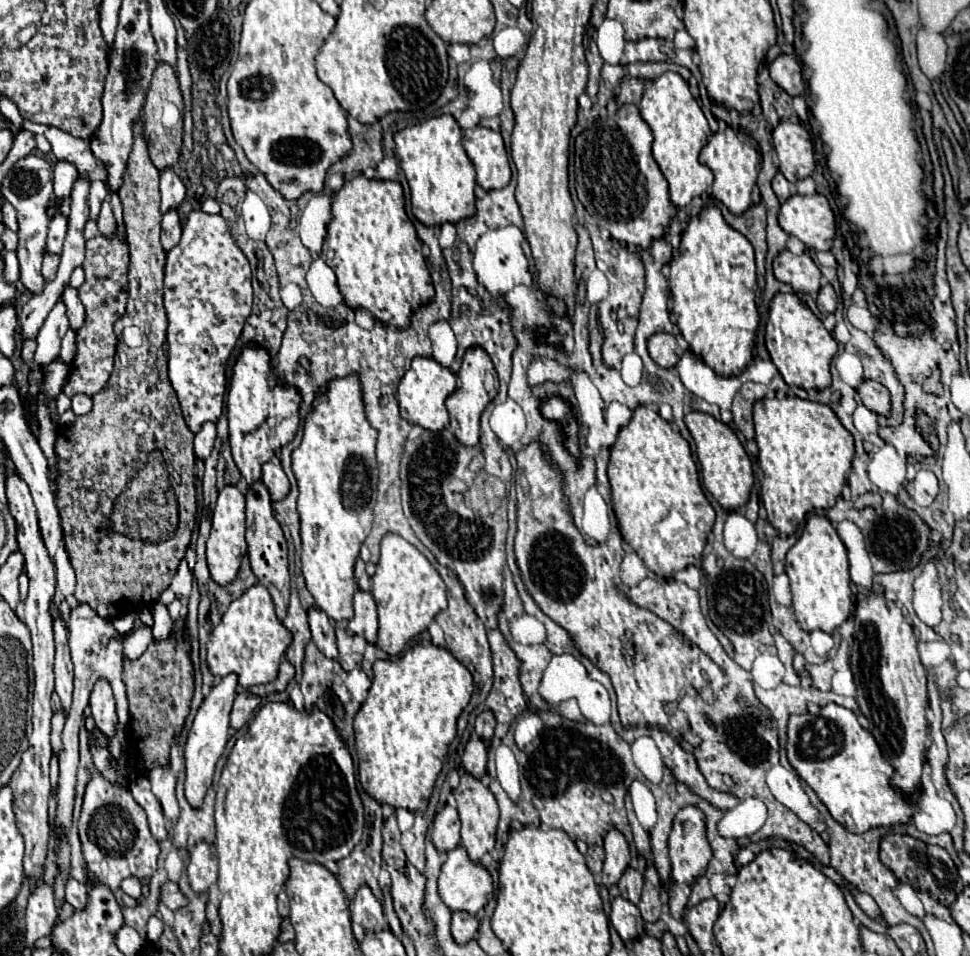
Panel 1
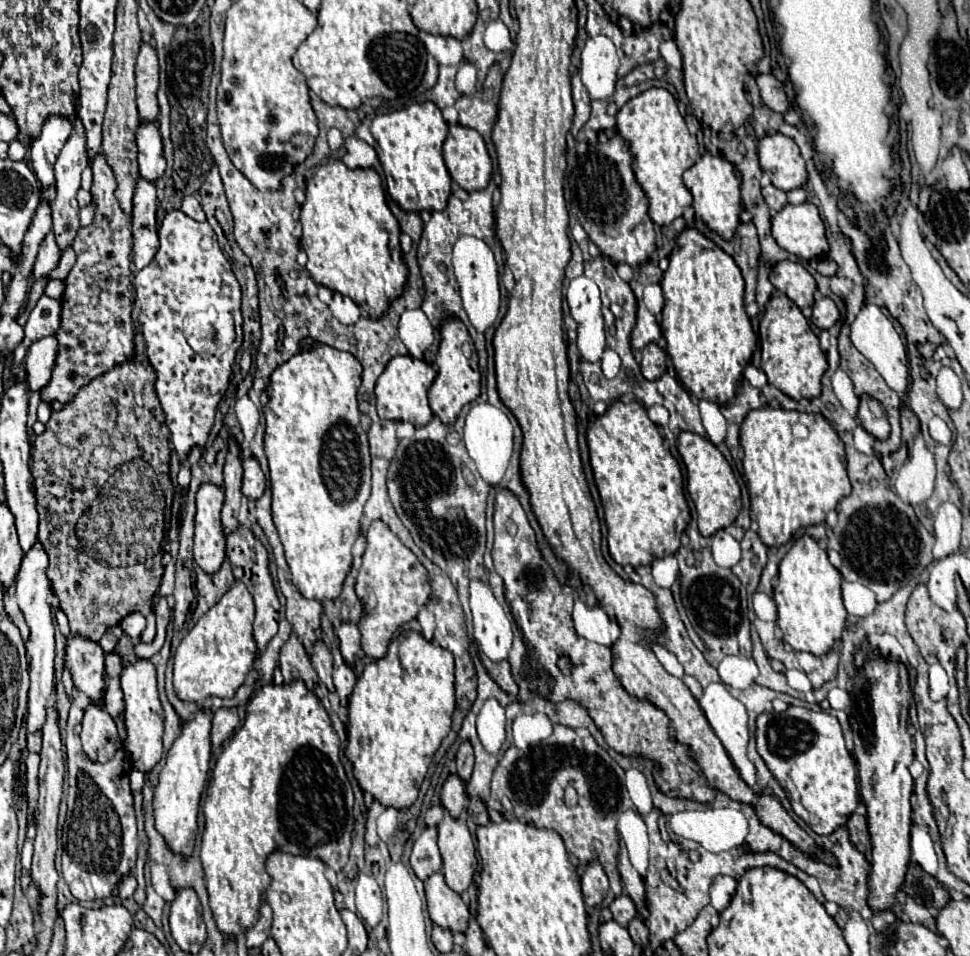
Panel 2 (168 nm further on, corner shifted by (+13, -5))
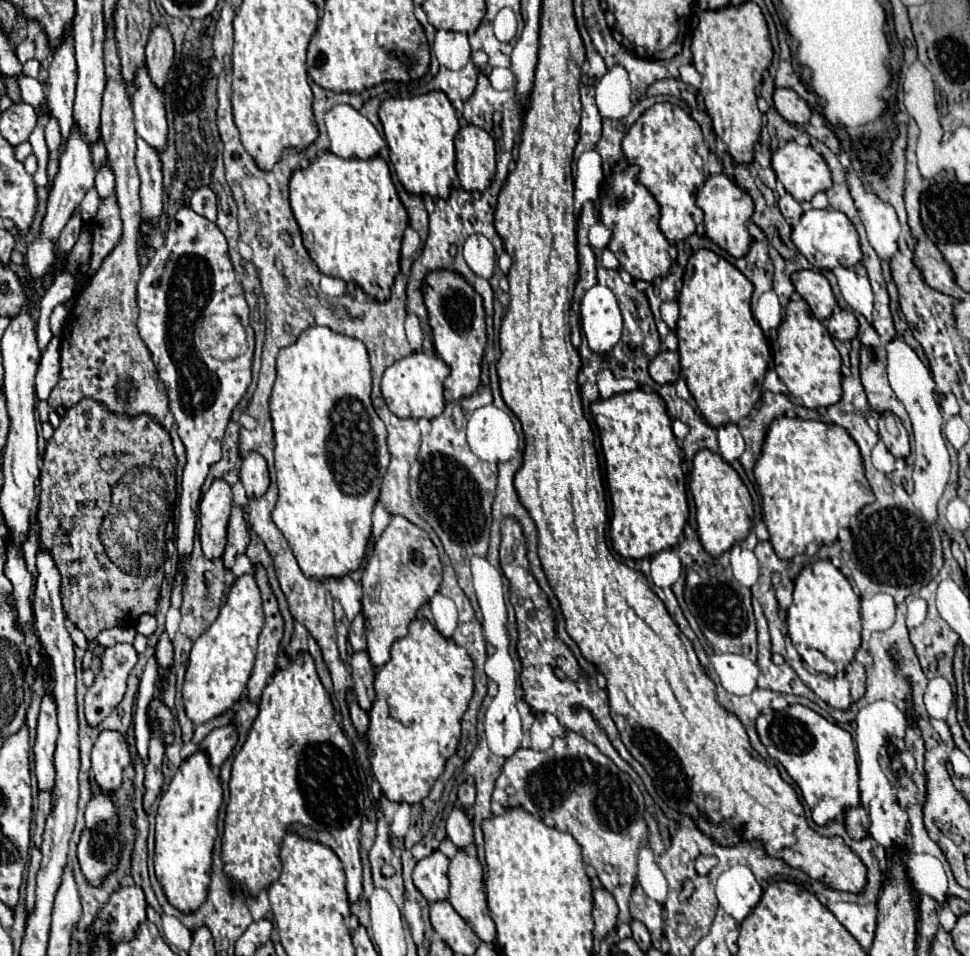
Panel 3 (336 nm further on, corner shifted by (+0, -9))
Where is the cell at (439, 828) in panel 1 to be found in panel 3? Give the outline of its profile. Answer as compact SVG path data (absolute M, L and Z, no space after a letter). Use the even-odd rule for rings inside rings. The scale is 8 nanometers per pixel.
M433 851L429 857L425 857L415 865L413 883L429 903L447 899L449 895L447 867L449 859L441 851Z

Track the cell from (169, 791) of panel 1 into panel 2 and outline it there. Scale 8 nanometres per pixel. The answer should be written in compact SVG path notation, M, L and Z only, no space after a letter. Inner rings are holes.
M138 659L124 667L122 671L122 691L126 701L126 749L132 767L146 773L150 771L162 757L162 719L160 719L160 699L156 687L156 665L150 659Z

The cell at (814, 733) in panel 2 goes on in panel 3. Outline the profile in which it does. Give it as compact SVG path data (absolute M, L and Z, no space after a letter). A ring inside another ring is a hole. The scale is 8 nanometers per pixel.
M789 705L781 711L765 709L757 719L757 735L769 757L779 761L797 783L817 825L833 821L845 807L859 805L857 751L845 729L829 723L809 707Z

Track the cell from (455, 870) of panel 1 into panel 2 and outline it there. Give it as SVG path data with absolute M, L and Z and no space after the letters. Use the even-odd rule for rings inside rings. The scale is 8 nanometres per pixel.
M442 871L430 875L430 879L424 883L426 887L426 901L428 901L428 913L430 919L440 925L450 929L452 933L464 933L468 927L468 917L470 909L462 895L456 891L450 891L446 887Z

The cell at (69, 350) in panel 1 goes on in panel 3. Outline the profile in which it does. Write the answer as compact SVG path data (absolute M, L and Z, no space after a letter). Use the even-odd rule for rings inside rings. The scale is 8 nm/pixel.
M53 337L39 363L37 397L47 399L51 389L57 385L57 381L59 381L59 339Z

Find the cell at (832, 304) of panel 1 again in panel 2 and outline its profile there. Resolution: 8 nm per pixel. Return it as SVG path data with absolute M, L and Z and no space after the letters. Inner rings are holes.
M816 297L814 305L812 305L812 323L820 329L830 329L840 317L840 311L836 307L836 303L828 297Z

